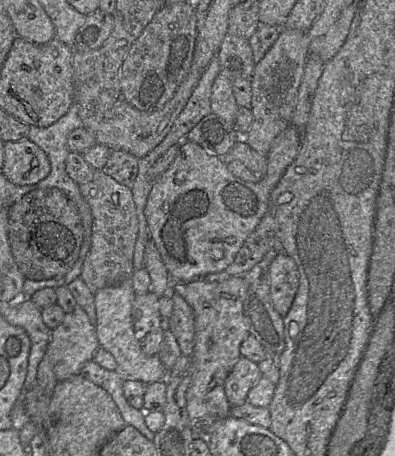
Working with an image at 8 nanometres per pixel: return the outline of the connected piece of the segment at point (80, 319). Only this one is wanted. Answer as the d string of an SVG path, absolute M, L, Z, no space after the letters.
M77 305L72 312L66 313L63 321L51 331L46 354L57 381L80 374L84 364L94 359L99 347L95 325Z

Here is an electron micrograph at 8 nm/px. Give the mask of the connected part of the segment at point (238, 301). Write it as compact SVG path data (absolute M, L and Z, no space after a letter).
M244 275L222 281L195 279L174 283L176 292L185 299L194 314L195 345L191 356L191 383L186 393L189 423L195 437L206 437L217 422L230 415L225 380L241 357L242 342L250 334L244 313L246 283Z

